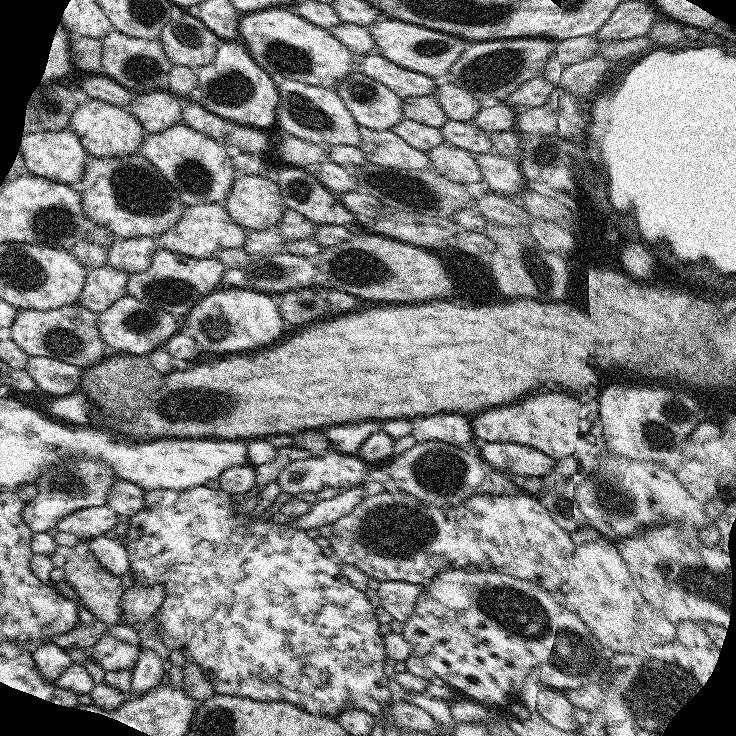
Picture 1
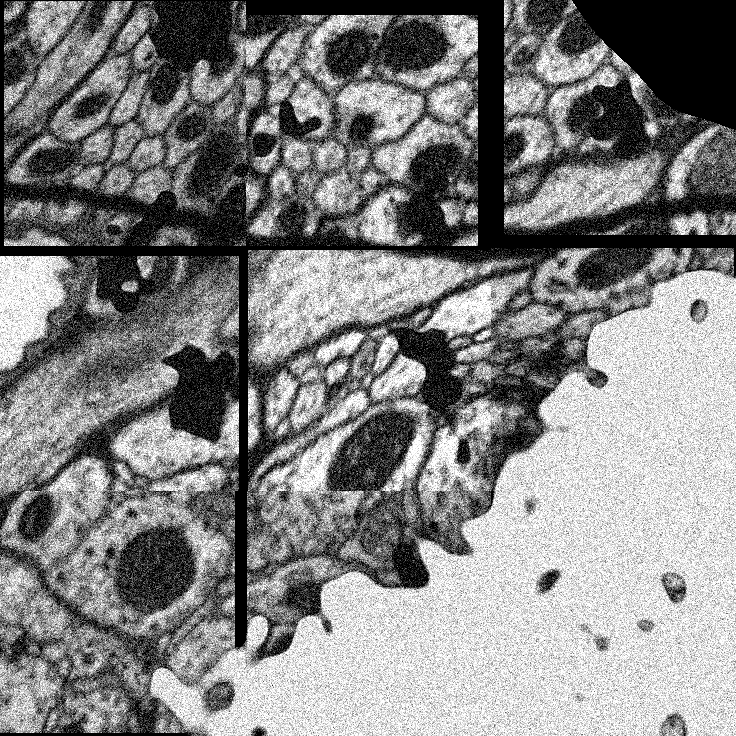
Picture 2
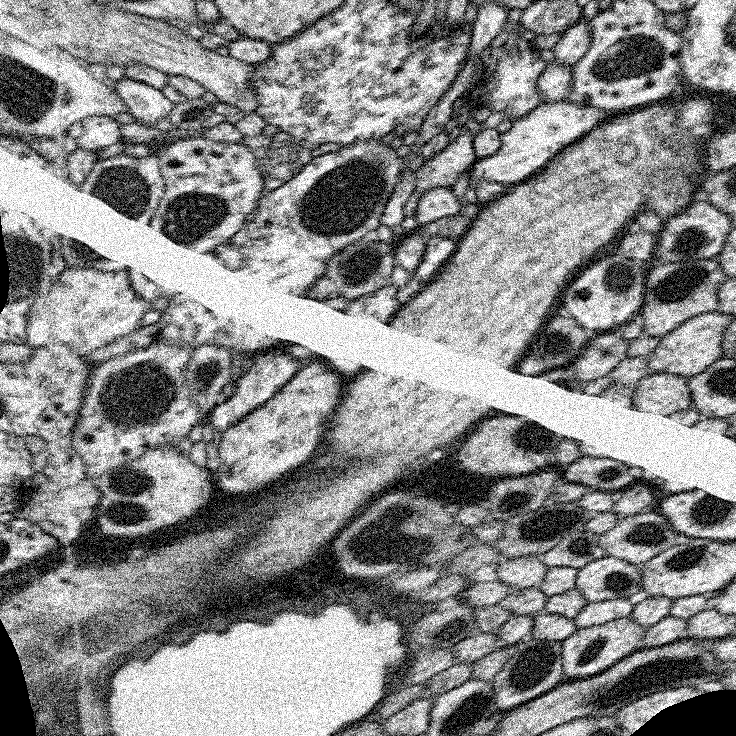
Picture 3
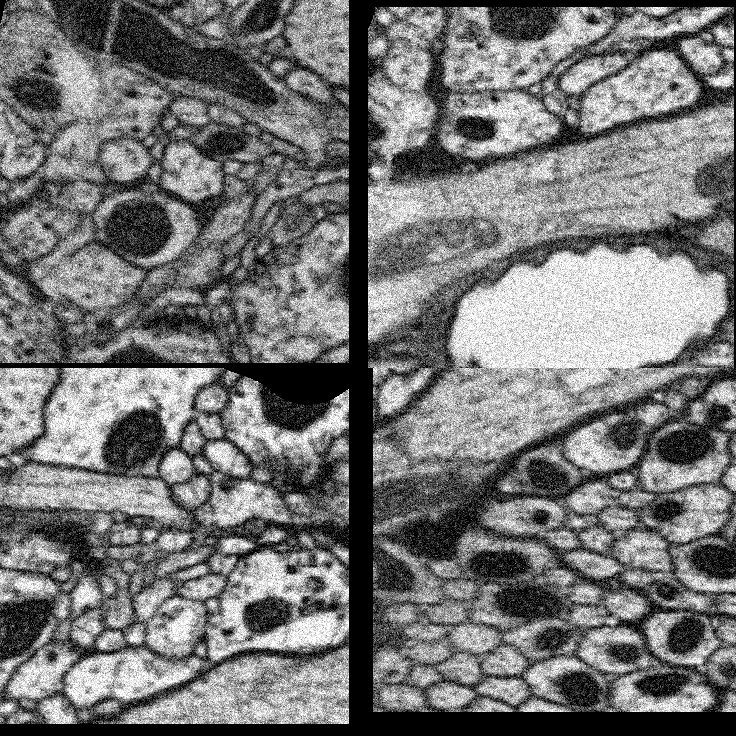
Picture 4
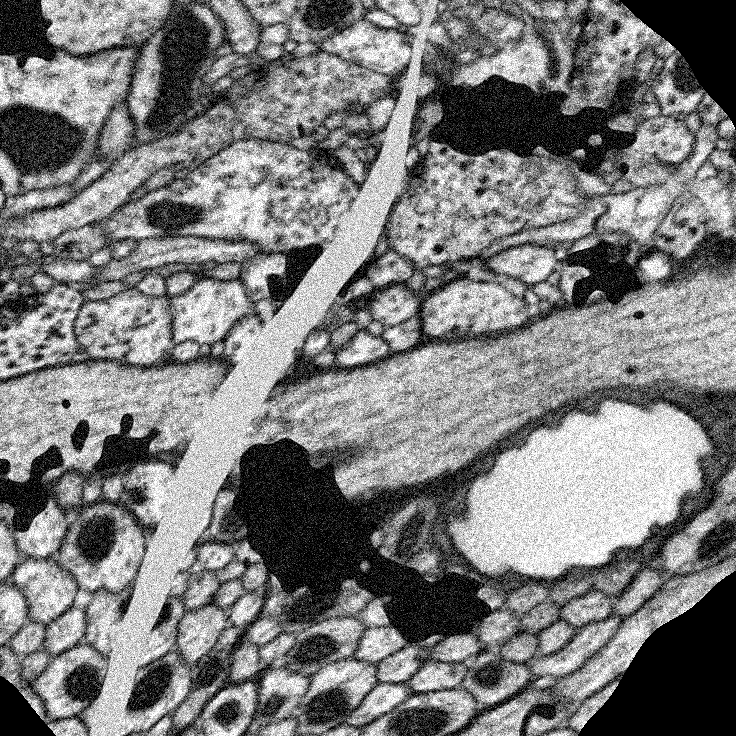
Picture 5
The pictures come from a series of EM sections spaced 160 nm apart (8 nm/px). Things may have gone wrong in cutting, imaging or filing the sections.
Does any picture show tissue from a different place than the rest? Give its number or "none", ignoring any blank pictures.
none

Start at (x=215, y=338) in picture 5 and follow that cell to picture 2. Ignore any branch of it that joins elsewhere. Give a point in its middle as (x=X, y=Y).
(x=467, y=311)

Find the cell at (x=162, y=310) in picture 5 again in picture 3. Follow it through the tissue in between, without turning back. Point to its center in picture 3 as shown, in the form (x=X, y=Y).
(x=557, y=83)

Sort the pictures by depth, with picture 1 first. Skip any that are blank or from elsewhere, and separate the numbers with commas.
1, 3, 2, 4, 5

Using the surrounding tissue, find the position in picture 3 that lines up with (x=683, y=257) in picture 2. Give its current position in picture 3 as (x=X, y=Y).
(x=648, y=8)

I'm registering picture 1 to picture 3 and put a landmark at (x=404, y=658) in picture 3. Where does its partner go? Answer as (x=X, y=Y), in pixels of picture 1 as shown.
(x=574, y=96)

